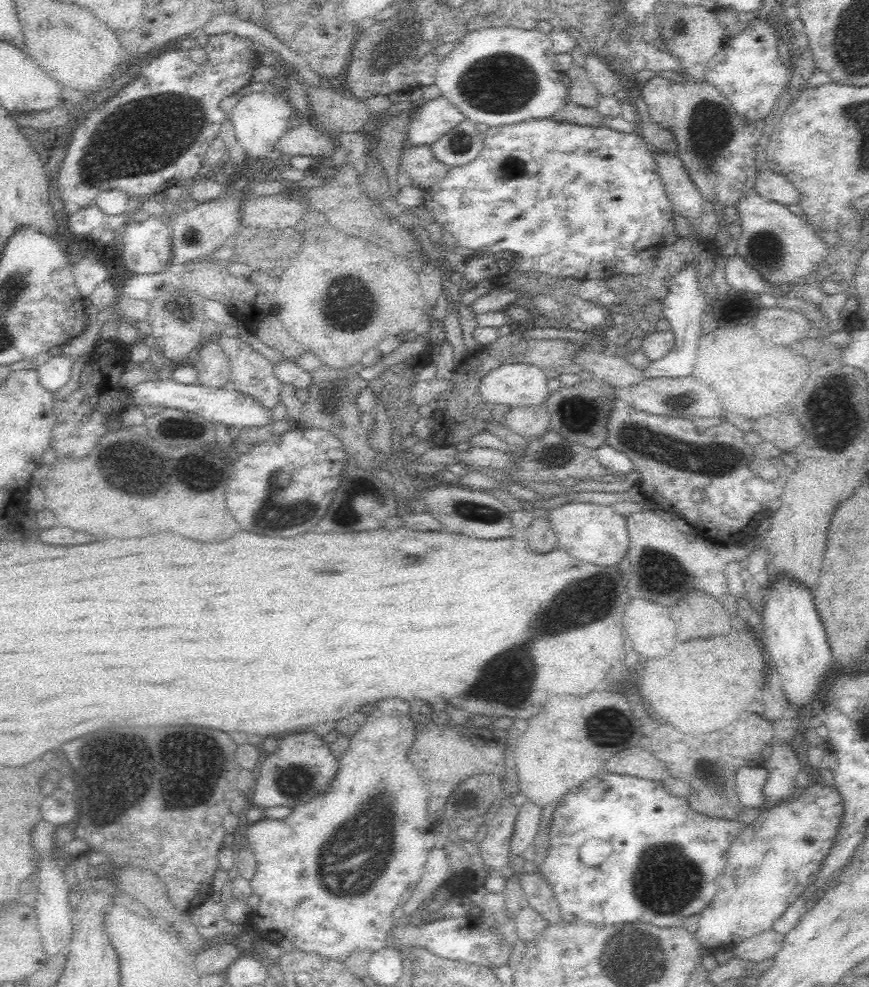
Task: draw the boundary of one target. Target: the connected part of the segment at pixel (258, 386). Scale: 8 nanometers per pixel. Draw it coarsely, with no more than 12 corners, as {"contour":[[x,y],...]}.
{"contour":[[234,336],[228,355],[231,388],[274,410],[282,384],[273,364]]}

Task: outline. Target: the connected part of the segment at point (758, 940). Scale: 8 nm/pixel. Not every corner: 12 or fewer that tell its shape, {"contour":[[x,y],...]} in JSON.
{"contour":[[770,930],[742,940],[731,949],[739,959],[772,959],[784,934]]}

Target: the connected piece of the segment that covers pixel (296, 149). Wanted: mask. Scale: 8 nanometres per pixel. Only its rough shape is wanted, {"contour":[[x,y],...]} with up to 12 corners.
{"contour":[[310,121],[286,131],[278,156],[330,158],[337,142]]}

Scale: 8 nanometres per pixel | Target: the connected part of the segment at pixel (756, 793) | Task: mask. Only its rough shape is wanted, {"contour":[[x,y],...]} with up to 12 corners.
{"contour":[[742,767],[736,776],[737,798],[748,810],[767,808],[761,790],[768,769]]}

